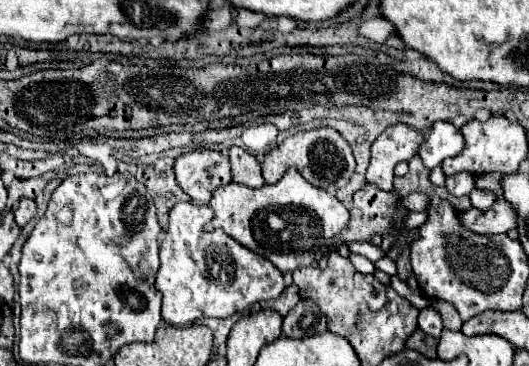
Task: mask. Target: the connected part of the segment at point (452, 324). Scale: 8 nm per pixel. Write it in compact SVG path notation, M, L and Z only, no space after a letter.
M432 300L432 306L438 310L438 314L442 316L443 327L446 330L458 331L462 328L464 320L456 311L454 306L450 306L450 302L442 302L442 300Z

